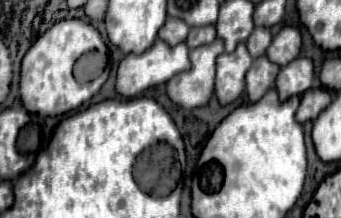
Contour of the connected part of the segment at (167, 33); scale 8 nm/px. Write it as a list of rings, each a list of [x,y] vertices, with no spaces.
[[[169,17],[165,25],[159,29],[159,39],[167,41],[169,45],[177,45],[179,41],[185,41],[187,33],[189,33],[189,27],[185,25],[185,21]]]

